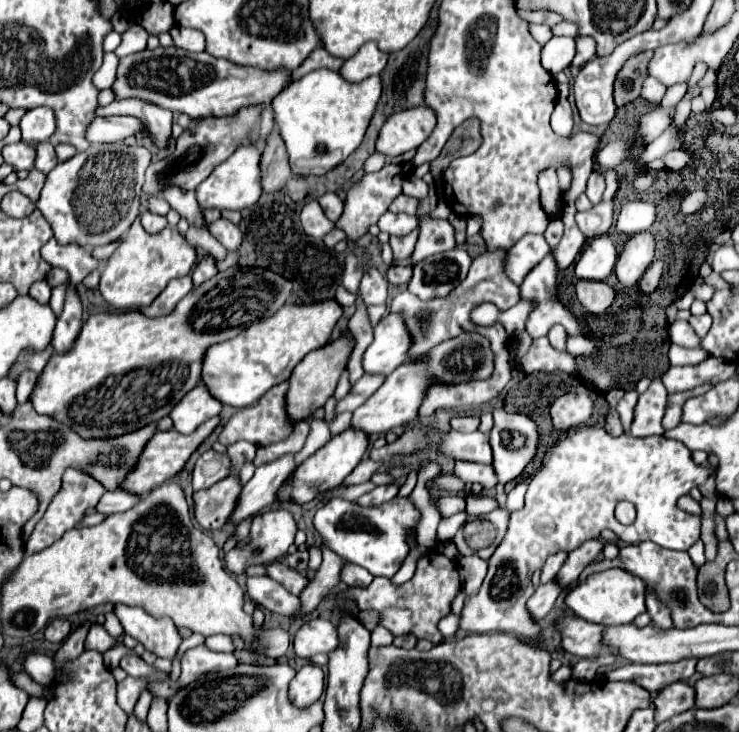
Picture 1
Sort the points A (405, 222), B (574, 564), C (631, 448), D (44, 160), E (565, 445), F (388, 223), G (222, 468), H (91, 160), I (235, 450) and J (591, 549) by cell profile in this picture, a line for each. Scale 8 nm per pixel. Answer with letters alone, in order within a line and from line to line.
A F
B J
C E
D
G
H
I

